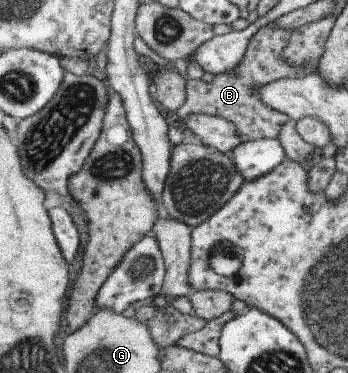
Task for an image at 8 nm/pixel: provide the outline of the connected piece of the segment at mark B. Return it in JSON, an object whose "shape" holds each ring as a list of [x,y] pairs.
{"shape":[[[270,22],[256,31],[247,46],[243,60],[240,61],[239,66],[236,66],[231,72],[215,75],[214,79],[209,83],[200,79],[190,79],[187,82],[187,97],[184,100],[184,105],[177,111],[180,117],[179,119],[186,121],[187,115],[190,114],[220,116],[234,125],[236,137],[238,137],[241,143],[262,138],[278,138],[280,127],[291,119],[291,117],[267,106],[266,103],[260,99],[260,96],[255,94],[254,89],[259,86],[266,86],[282,78],[303,78],[312,74],[314,69],[312,66],[291,66],[288,62],[285,62],[283,51],[289,43],[289,37],[294,30],[277,28],[273,23],[274,22]]]}

